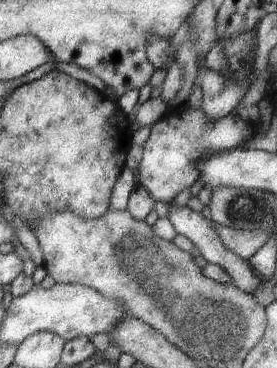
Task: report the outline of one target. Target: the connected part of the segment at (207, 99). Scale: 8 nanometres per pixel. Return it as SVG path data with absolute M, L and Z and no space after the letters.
M204 59L200 62L200 68L196 75L197 79L199 79L199 89L202 91L200 110L203 112L203 115L207 120L214 122L229 114L233 107L237 105L247 89L251 73L245 76L242 80L227 80L219 72L203 69L203 67L201 67L201 63L203 62Z

